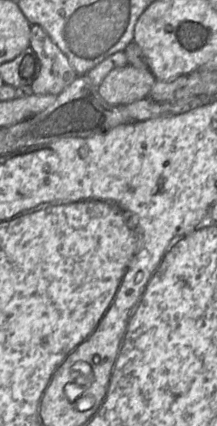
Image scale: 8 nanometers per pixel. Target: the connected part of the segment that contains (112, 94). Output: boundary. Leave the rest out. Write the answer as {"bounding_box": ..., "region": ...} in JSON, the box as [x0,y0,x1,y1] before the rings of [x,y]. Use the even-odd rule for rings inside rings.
{"bounding_box":[98,64,155,105],"region":[[[127,64],[112,69],[98,86],[98,93],[110,105],[127,105],[148,98],[155,81],[150,70]]]}

